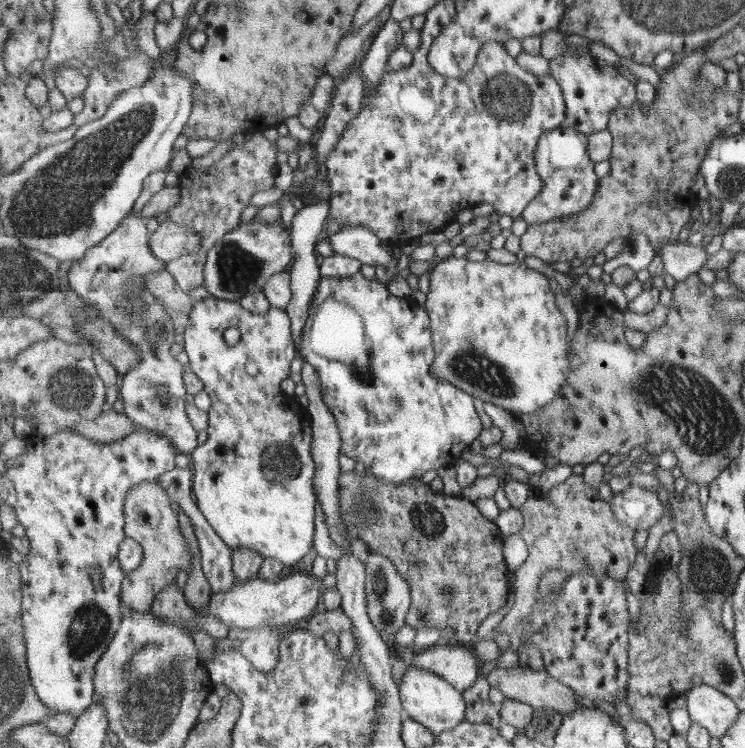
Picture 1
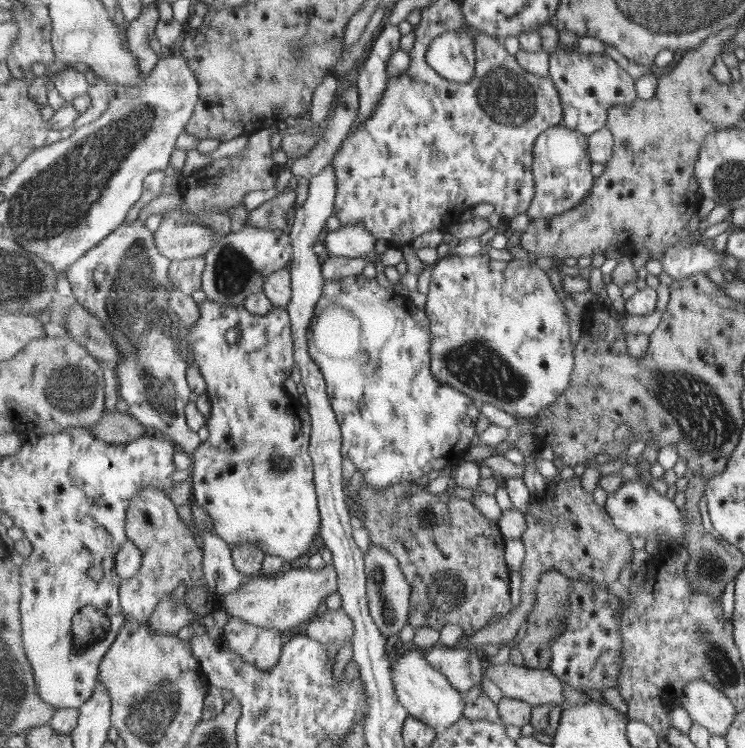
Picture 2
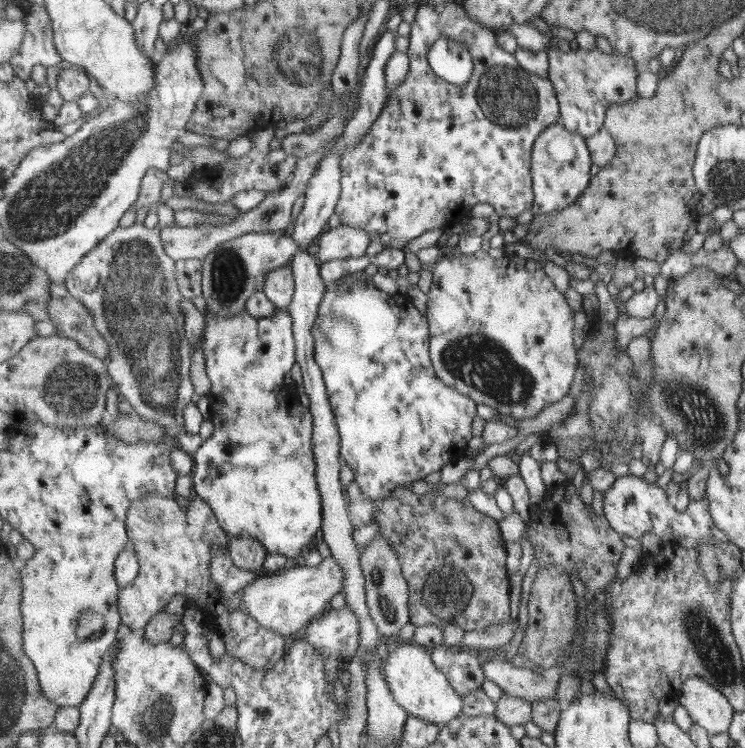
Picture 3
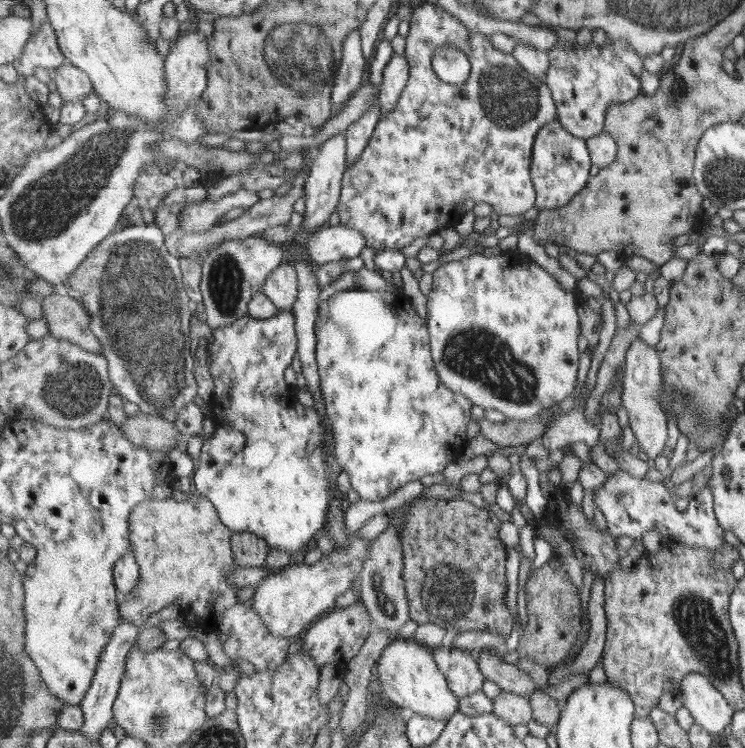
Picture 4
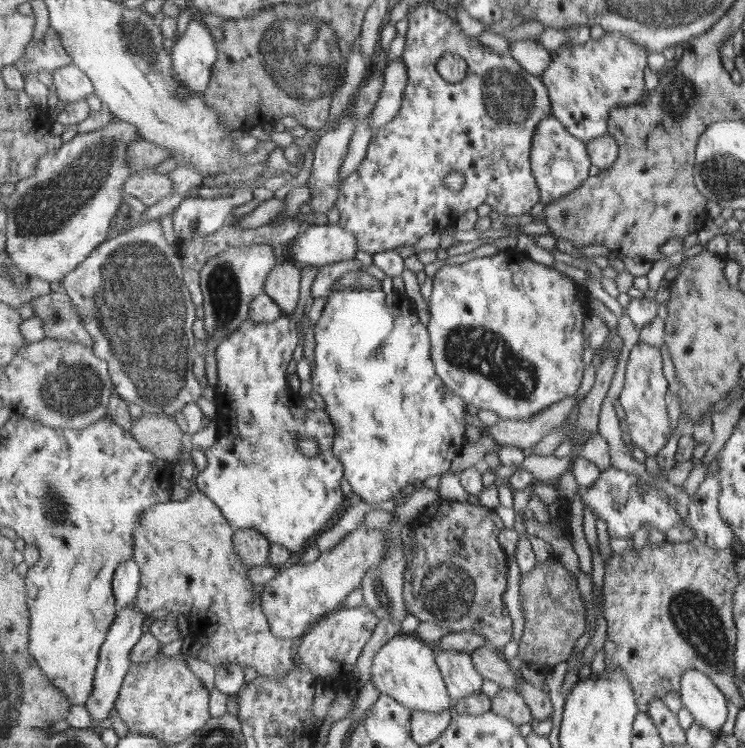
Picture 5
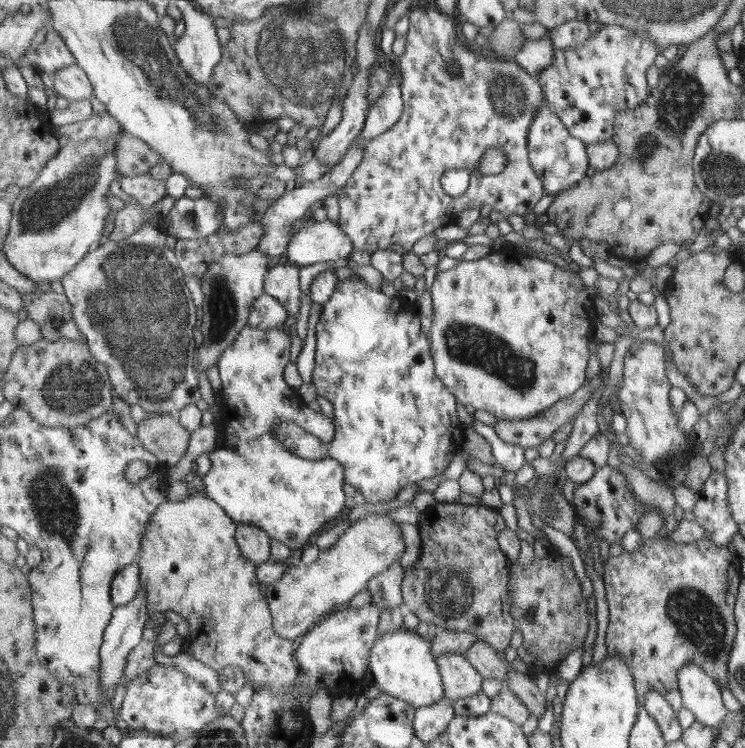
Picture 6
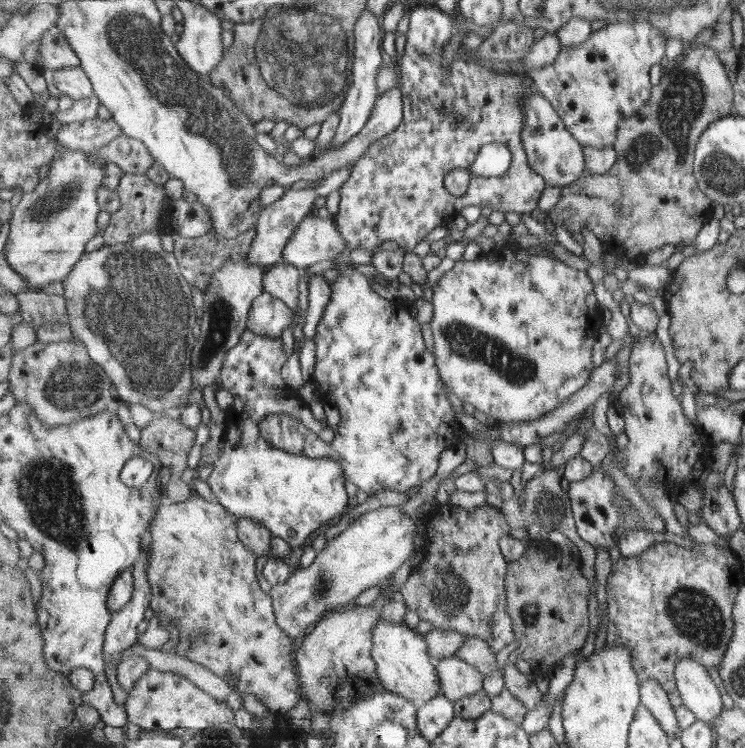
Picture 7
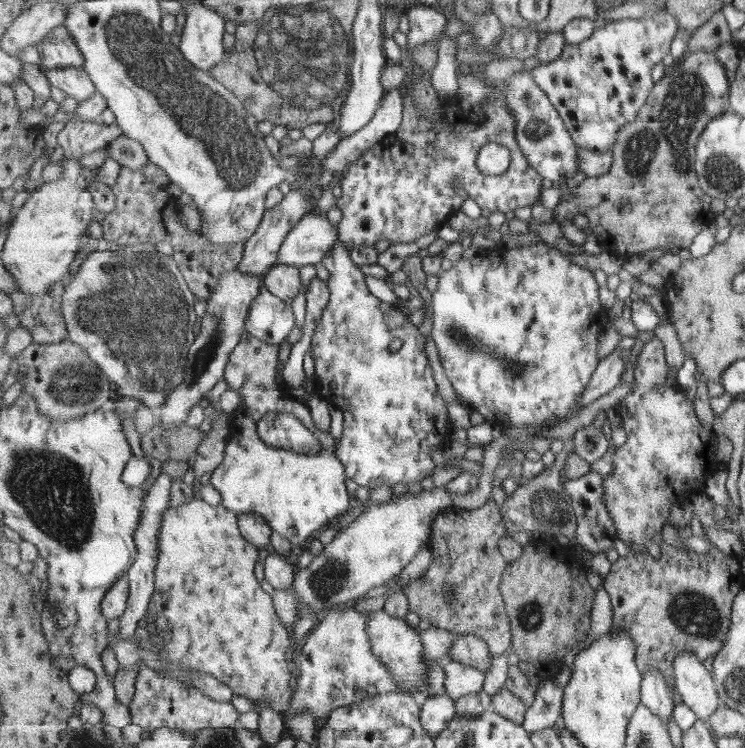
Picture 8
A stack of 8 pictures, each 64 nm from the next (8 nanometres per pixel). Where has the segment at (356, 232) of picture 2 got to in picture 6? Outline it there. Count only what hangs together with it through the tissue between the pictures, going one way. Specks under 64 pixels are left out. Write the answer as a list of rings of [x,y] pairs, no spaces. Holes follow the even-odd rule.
[[[307,218],[301,232],[297,232],[288,245],[287,258],[290,264],[306,267],[317,262],[349,258],[355,250],[353,241],[337,223]]]

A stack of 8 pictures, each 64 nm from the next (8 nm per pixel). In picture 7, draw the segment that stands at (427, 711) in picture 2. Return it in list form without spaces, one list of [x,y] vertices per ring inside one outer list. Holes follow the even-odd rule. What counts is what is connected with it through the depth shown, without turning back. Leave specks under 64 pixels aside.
[[[383,619],[373,631],[373,656],[385,691],[409,698],[417,706],[442,695],[442,684],[436,661],[430,656],[425,636],[404,623]]]

